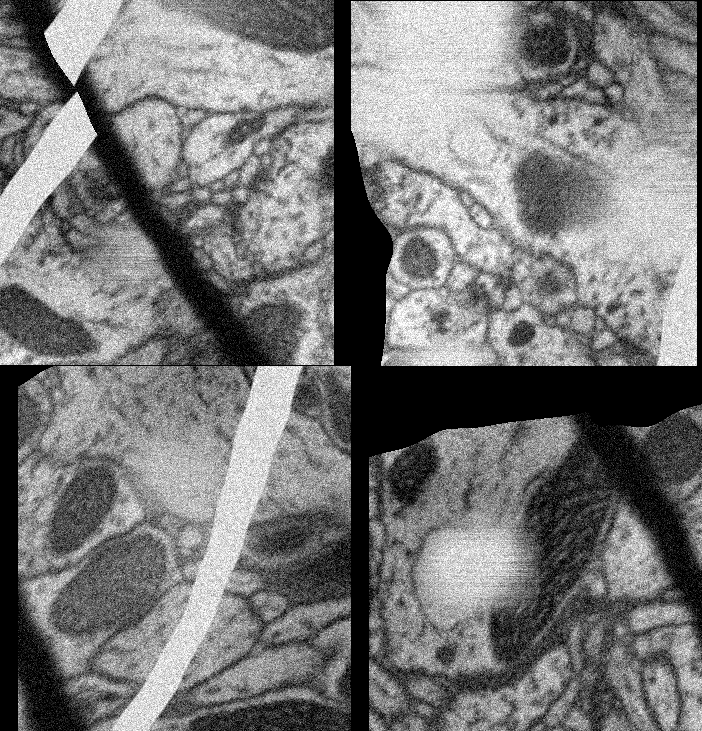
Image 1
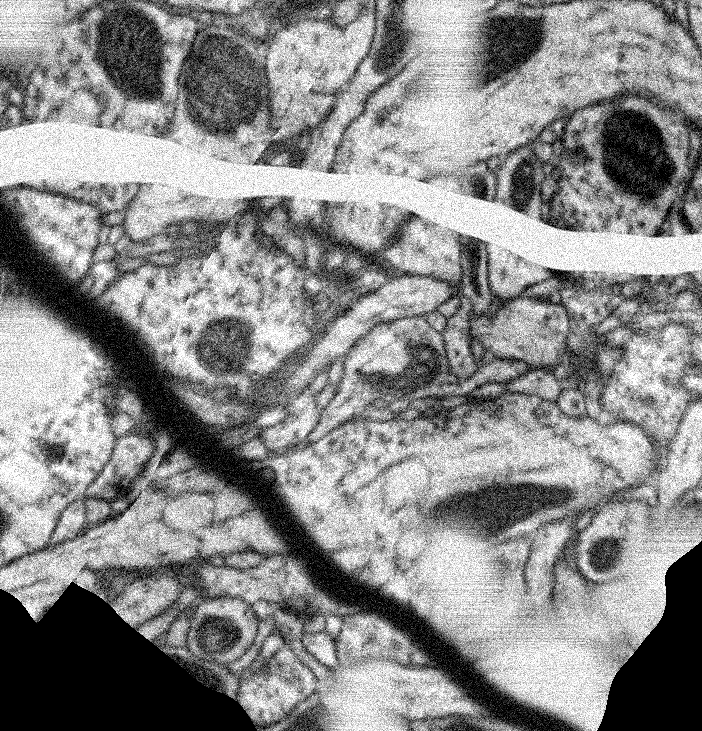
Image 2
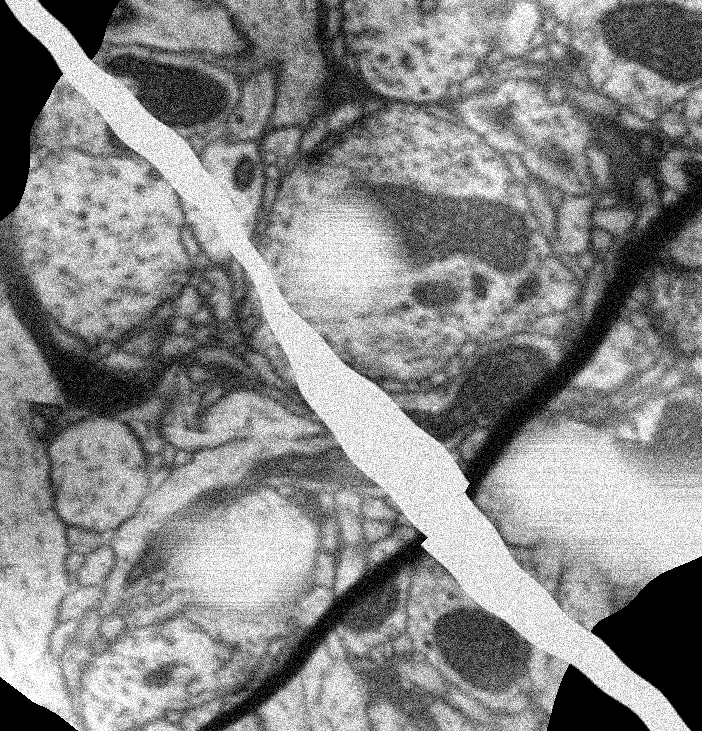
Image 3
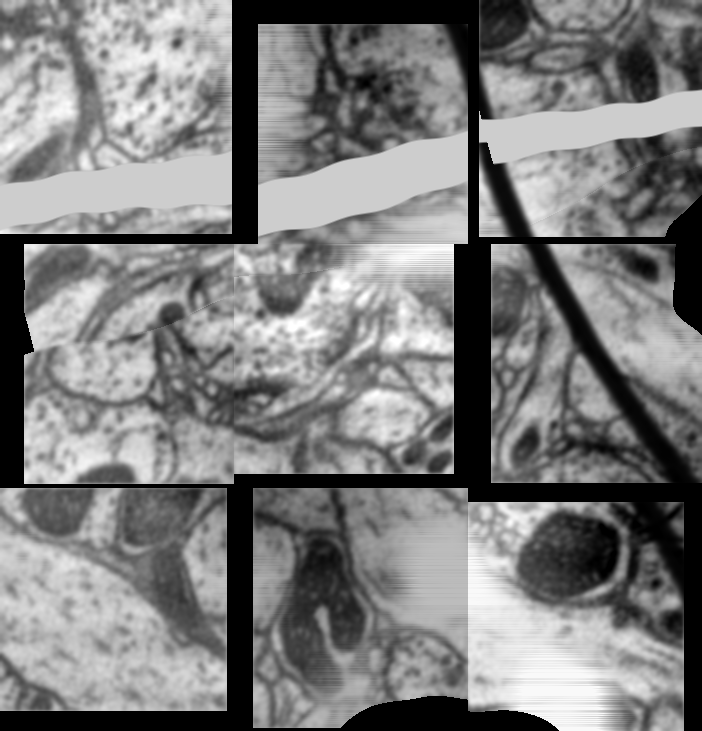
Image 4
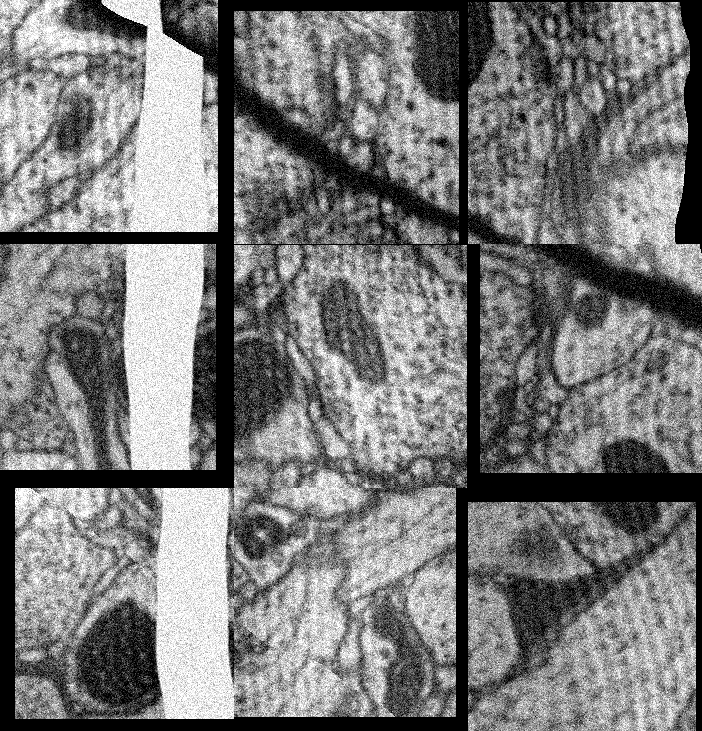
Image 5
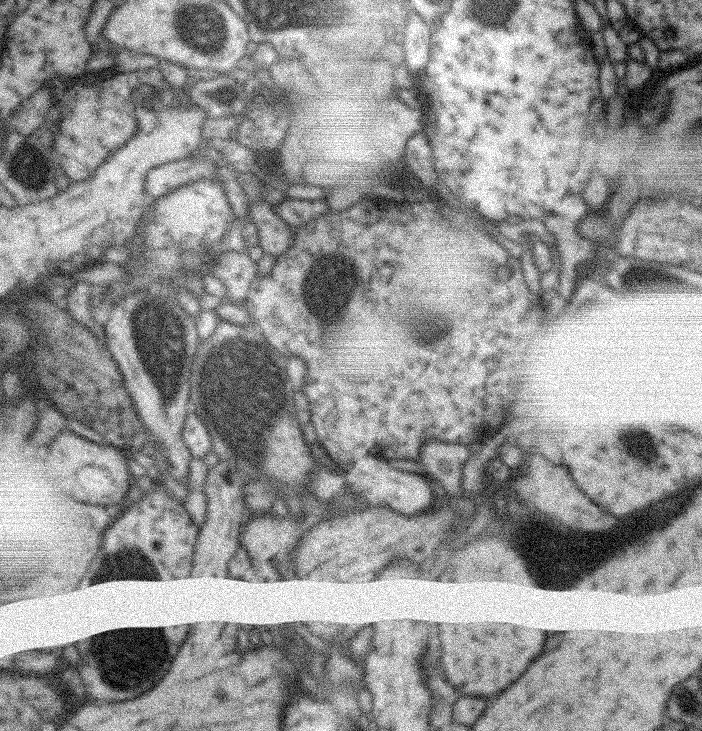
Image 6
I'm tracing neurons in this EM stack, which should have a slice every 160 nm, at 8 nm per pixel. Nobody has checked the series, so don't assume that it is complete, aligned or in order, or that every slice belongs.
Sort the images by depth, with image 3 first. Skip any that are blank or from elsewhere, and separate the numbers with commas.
3, 6, 5, 4, 2, 1

